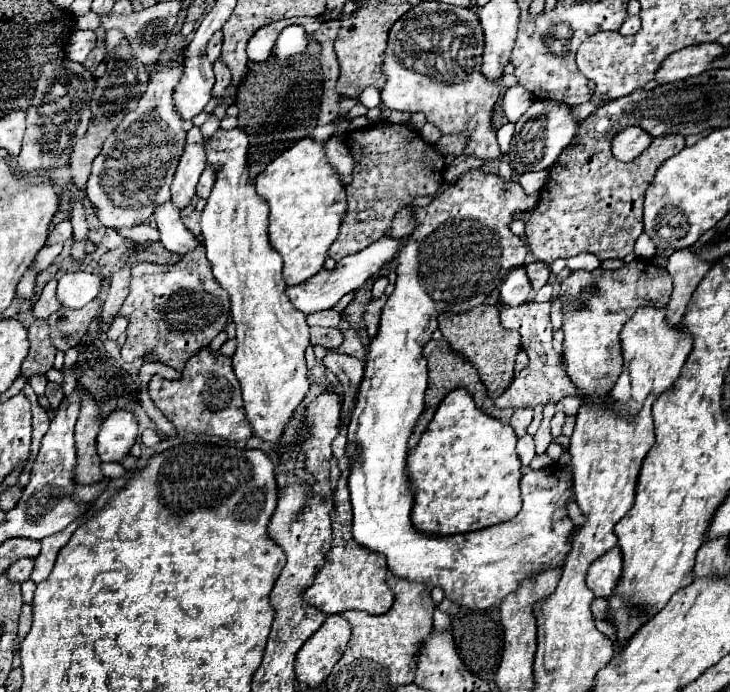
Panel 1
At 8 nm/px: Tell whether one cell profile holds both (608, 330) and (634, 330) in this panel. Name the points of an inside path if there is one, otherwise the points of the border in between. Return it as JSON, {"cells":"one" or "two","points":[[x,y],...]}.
{"cells":"two","points":[[615,385],[623,366],[620,334],[625,323],[646,302],[652,302],[654,306],[660,306],[660,308],[665,307]]}

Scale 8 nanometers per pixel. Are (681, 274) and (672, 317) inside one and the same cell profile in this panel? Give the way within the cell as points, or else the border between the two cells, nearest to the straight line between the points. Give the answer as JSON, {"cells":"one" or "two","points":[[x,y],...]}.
{"cells":"one","points":[[677,297]]}

